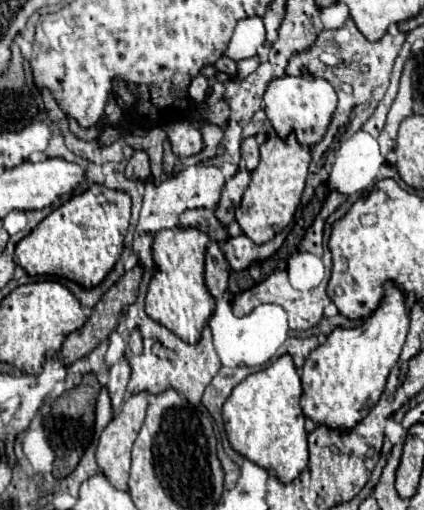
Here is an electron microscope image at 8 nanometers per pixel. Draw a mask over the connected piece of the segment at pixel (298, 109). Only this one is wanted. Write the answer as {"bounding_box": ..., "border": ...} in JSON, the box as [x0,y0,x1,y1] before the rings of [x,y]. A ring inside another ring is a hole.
{"bounding_box":[264,75,338,147],"border":[[[286,75],[268,85],[264,93],[264,103],[266,103],[266,115],[282,139],[286,139],[290,133],[296,133],[300,145],[312,147],[324,139],[332,115],[336,111],[338,99],[334,87],[326,79],[314,79],[310,75],[300,77]]]}

